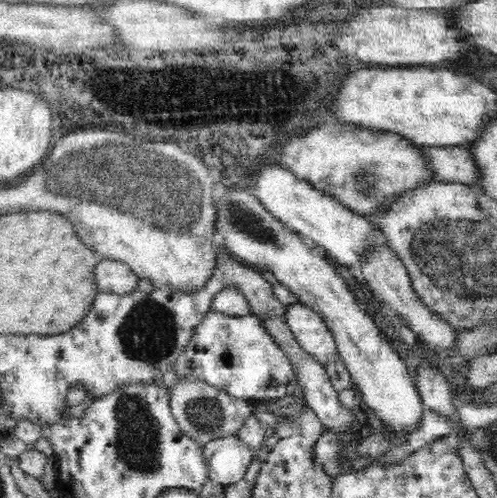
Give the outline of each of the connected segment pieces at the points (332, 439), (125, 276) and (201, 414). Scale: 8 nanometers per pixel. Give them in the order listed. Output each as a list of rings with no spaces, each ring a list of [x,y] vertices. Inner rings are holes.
[[[325,429],[316,438],[312,448],[312,459],[314,464],[320,465],[327,476],[336,478],[342,474],[342,454],[344,444],[335,432]]]
[[[102,258],[95,265],[94,281],[99,292],[128,294],[138,288],[138,276],[124,263]]]
[[[180,380],[170,392],[170,410],[180,431],[201,444],[230,434],[236,435],[248,417],[254,415],[252,404],[220,391],[206,381]]]

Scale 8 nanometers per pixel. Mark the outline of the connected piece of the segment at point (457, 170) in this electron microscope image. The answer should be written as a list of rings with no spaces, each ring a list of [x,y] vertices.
[[[460,146],[452,147],[418,147],[418,153],[424,157],[424,163],[428,165],[428,171],[432,180],[440,183],[474,184],[478,177],[476,161],[468,149]]]

